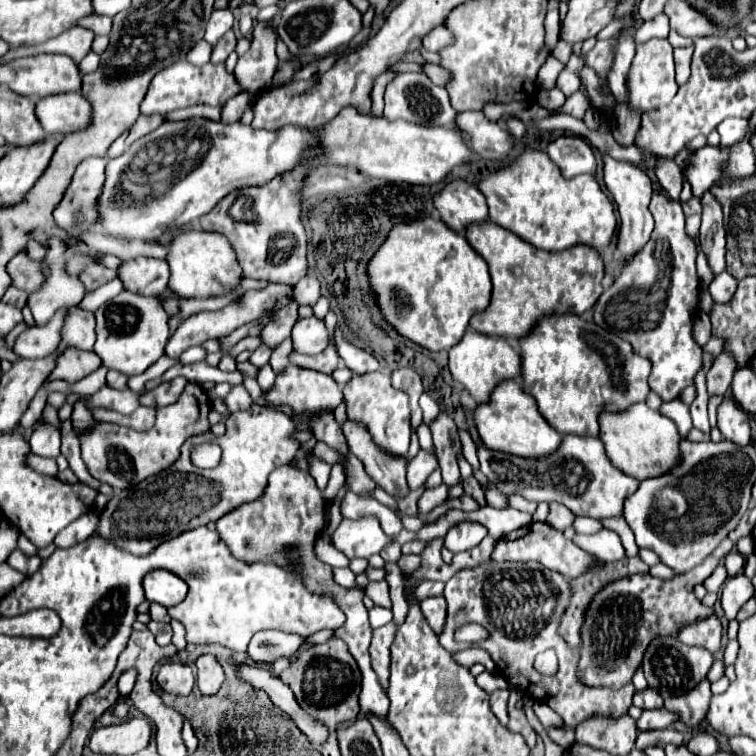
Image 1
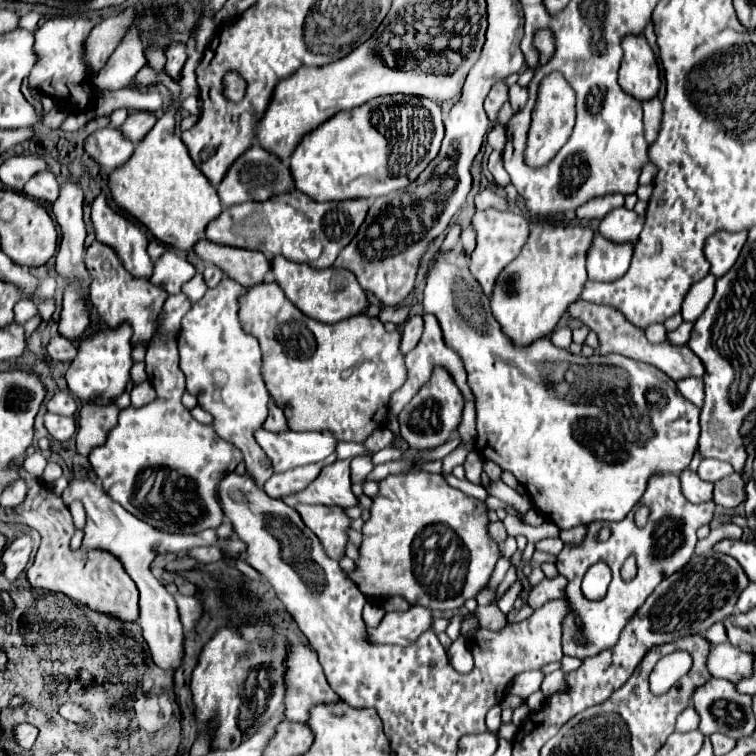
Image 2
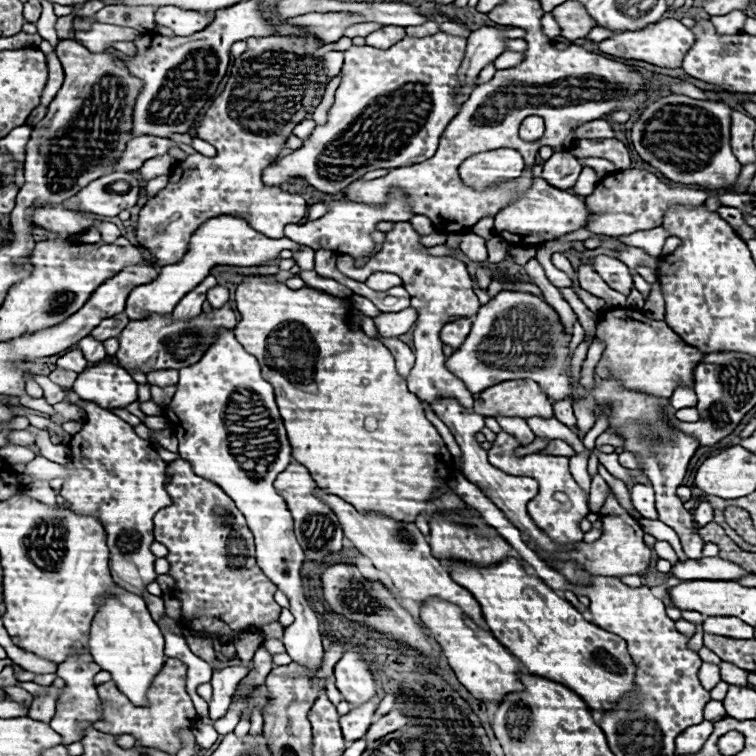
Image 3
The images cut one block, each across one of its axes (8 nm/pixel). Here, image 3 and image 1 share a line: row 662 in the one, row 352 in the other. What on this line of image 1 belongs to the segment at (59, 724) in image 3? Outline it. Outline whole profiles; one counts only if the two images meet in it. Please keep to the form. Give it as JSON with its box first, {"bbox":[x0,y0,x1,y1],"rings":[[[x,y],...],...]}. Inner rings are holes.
{"bbox":[46,348,102,382],"rings":[[[66,348],[62,350],[62,354],[56,360],[56,368],[50,372],[50,376],[46,378],[46,382],[52,382],[56,378],[66,380],[66,382],[78,382],[84,376],[88,376],[90,372],[94,372],[98,366],[102,364],[102,360],[98,360],[96,352],[86,352],[86,350],[78,350],[78,348]]]}

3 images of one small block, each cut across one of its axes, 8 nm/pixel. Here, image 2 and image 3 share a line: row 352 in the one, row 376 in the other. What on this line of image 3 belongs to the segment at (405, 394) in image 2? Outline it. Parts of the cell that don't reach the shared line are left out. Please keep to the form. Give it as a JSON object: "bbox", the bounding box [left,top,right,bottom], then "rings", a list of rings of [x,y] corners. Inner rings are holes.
{"bbox":[338,222,480,408],"rings":[[[394,222],[394,228],[386,232],[386,242],[382,250],[372,254],[364,266],[356,266],[346,254],[338,256],[338,270],[354,280],[364,282],[372,272],[394,272],[402,278],[402,286],[412,296],[412,308],[418,312],[414,324],[414,354],[416,364],[408,376],[408,390],[424,402],[434,402],[436,398],[456,398],[464,408],[472,408],[474,398],[466,384],[446,370],[446,356],[442,354],[444,342],[440,340],[440,330],[446,322],[454,318],[470,318],[478,312],[480,302],[472,290],[472,280],[466,272],[466,264],[448,256],[430,256],[421,243],[413,243],[413,228],[409,222]]]}

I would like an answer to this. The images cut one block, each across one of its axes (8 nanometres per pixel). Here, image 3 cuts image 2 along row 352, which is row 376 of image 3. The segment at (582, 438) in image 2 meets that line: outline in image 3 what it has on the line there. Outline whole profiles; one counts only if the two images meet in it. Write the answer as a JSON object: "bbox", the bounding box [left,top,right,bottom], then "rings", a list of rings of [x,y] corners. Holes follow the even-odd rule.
{"bbox":[446,290,586,402],"rings":[[[502,290],[500,294],[496,294],[488,304],[480,306],[476,320],[472,324],[472,330],[468,334],[468,338],[464,340],[464,344],[446,360],[446,366],[452,374],[456,374],[458,378],[464,380],[464,384],[468,386],[468,390],[472,394],[478,394],[502,380],[510,380],[510,378],[530,378],[534,382],[538,382],[538,386],[542,386],[542,392],[552,400],[566,400],[572,398],[572,402],[578,402],[582,398],[586,398],[586,388],[582,384],[578,384],[576,388],[572,386],[572,376],[568,374],[568,356],[570,356],[570,338],[562,326],[562,322],[558,324],[558,314],[556,310],[546,304],[542,298],[528,294],[528,292],[516,292],[516,290]]]}

